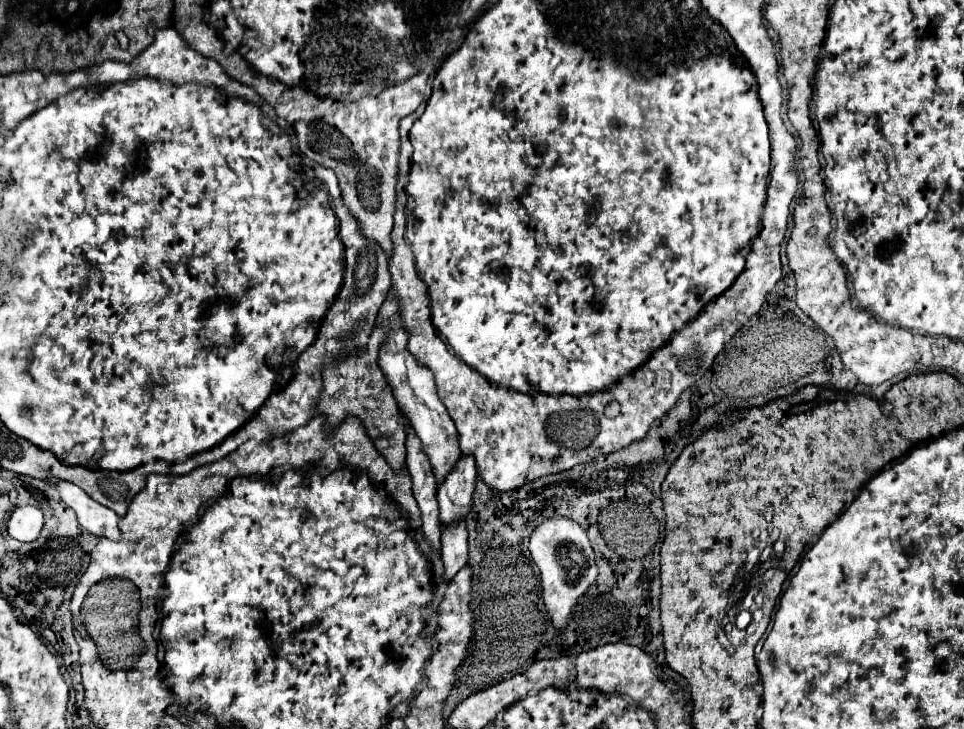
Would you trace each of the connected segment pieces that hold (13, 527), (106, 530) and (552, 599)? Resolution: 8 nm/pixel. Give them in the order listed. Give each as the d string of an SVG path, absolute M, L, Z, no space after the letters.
M19 506L19 508L15 508L9 522L7 522L9 536L19 540L19 542L37 540L41 528L43 528L43 512L37 506Z
M49 480L53 486L57 486L63 502L77 514L79 524L99 536L99 538L109 538L109 540L119 540L121 530L119 530L119 516L109 510L107 506L101 506L95 502L91 496L87 496L79 486L63 482L63 480Z
M553 516L545 520L533 534L529 542L529 552L533 562L539 568L541 586L543 586L543 604L553 622L553 628L563 632L571 620L571 612L577 600L595 584L597 580L597 564L589 544L585 530L569 518Z

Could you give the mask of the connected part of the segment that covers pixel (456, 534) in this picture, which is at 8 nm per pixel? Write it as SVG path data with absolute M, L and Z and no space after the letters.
M465 524L453 526L453 530L443 530L441 534L441 558L445 566L445 580L451 580L467 564L467 530Z

